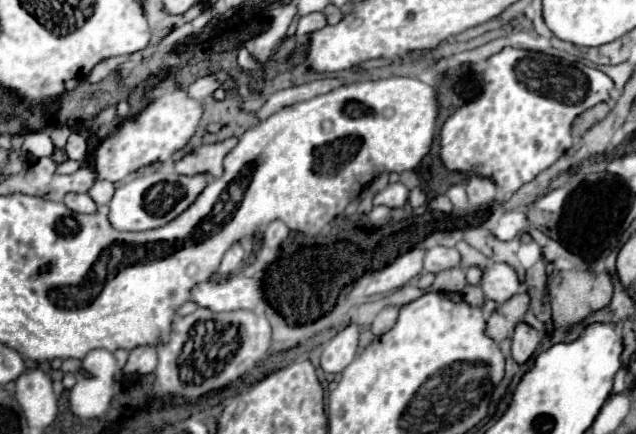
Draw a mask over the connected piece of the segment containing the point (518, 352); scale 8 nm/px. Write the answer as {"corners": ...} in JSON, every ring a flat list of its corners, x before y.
{"corners":[[519,323,513,333,513,345,511,345,513,359,517,363,525,363,533,355,533,351,537,349,537,345,539,345,537,331,527,323]]}

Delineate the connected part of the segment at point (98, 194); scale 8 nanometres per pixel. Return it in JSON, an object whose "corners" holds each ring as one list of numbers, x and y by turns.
{"corners":[[95,181,93,187,89,189,89,195,97,205,109,203,113,193,115,193,115,183,111,183,111,181]]}

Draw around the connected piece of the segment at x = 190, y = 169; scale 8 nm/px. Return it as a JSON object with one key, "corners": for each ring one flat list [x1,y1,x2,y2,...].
{"corners":[[229,137,221,143,207,143,207,145,199,145,195,147,191,153,179,157,177,161,171,163,171,167,177,173,199,173,205,171,211,177,219,179,223,175,223,159,235,149,235,145,239,143,237,137]]}

